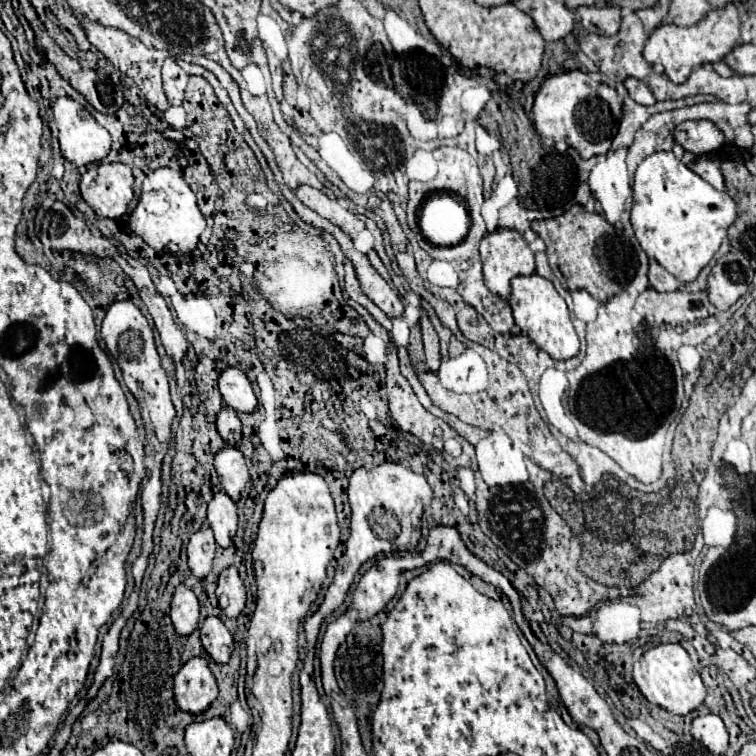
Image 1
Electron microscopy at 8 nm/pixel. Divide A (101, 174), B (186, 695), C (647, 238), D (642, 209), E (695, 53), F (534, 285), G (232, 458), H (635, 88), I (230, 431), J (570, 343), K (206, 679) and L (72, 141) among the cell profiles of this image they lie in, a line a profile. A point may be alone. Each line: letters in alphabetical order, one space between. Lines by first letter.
A
B K
C D
E
F J
G
H
I
L

